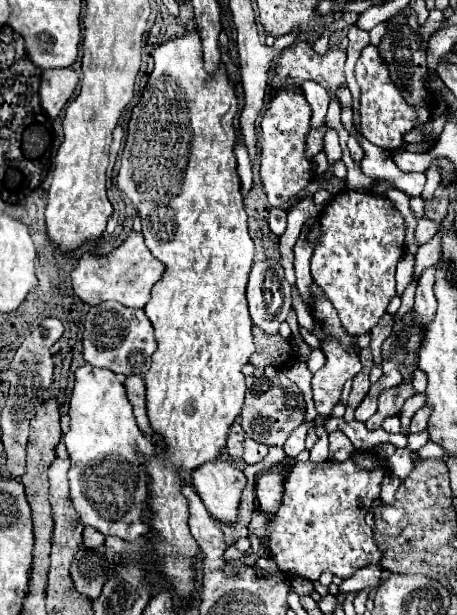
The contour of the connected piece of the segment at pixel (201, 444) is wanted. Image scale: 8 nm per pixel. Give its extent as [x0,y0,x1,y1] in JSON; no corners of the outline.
[116,28,254,598]

